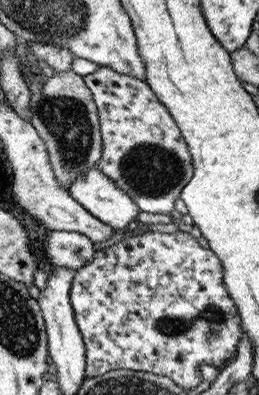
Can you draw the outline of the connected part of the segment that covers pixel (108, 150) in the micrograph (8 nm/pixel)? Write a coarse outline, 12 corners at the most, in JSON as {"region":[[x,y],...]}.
{"region":[[99,66],[95,167],[139,211],[171,213],[186,143],[146,83]]}

